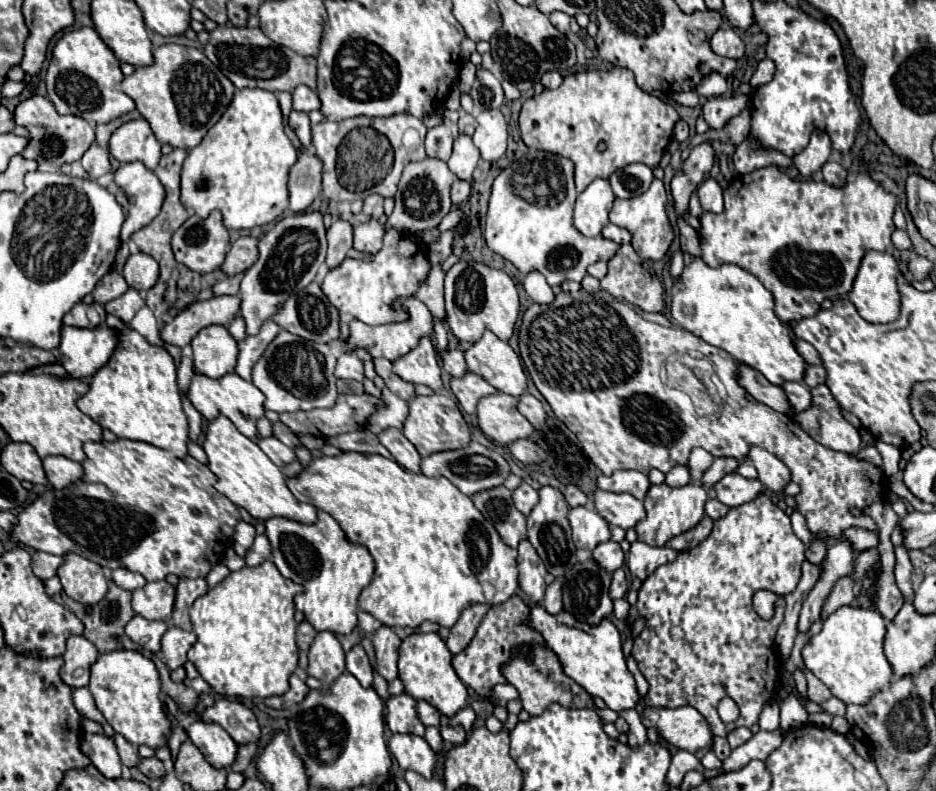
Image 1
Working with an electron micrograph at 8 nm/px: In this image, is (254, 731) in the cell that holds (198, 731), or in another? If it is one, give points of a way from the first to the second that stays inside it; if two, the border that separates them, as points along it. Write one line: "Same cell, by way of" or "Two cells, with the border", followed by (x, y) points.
Two cells, with the border (199, 718), (206, 722), (217, 722), (220, 724), (226, 732), (229, 732), (230, 738), (239, 745)

